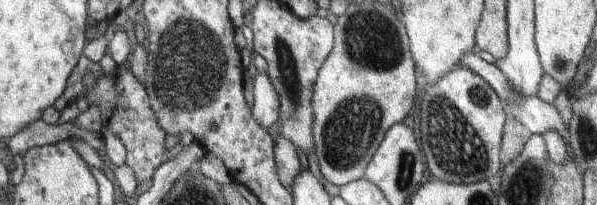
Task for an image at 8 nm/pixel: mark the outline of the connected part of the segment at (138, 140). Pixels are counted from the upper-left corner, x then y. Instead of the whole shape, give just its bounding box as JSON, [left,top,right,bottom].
[55,54,168,187]

